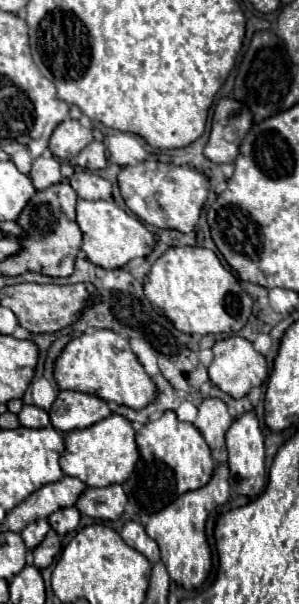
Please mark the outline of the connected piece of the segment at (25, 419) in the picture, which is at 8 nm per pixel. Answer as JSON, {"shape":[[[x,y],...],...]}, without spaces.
{"shape":[[[24,405],[22,411],[18,413],[20,425],[30,427],[30,429],[38,429],[38,427],[48,427],[50,425],[50,417],[44,409],[36,407],[36,405]]]}

